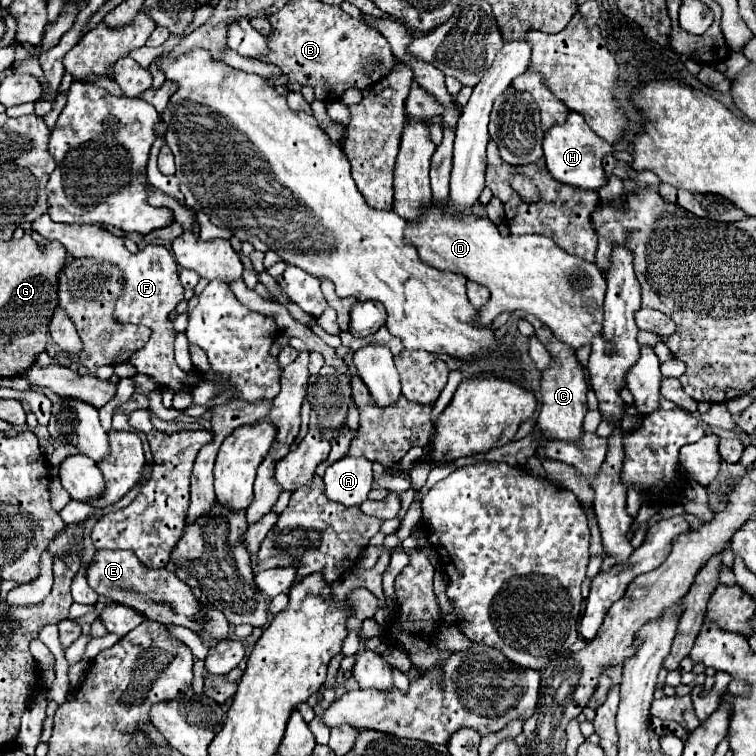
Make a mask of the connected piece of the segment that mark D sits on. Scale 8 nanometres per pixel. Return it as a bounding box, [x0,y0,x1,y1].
[405,207,605,349]

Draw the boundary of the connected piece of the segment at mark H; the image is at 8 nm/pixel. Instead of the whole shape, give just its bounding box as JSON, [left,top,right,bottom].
[543,111,613,191]

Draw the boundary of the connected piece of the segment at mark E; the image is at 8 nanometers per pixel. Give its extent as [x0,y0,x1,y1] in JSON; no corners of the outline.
[87,550,201,631]

